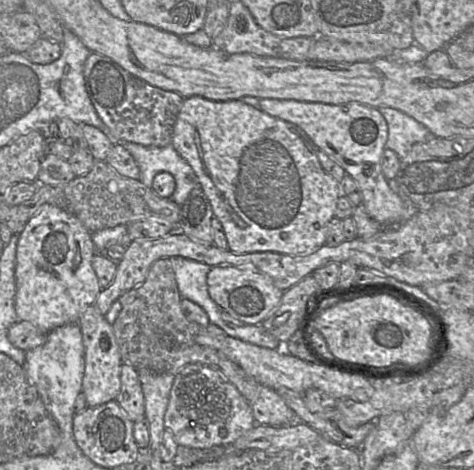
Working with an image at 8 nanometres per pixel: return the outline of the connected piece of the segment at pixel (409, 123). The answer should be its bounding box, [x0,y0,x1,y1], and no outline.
[375,107,431,160]

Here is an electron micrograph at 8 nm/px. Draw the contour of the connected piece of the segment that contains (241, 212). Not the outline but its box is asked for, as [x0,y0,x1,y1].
[171,96,341,255]

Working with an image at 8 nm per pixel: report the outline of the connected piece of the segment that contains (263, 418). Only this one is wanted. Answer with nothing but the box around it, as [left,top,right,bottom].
[251,386,298,426]

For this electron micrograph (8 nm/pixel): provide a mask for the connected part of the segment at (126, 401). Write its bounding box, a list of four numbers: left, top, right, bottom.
[115,364,145,422]

